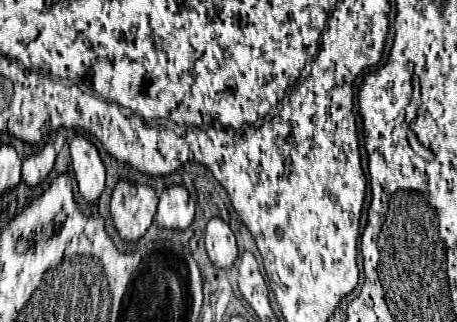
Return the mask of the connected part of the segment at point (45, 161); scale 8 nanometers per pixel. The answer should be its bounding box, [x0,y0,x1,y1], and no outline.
[21,144,55,186]

